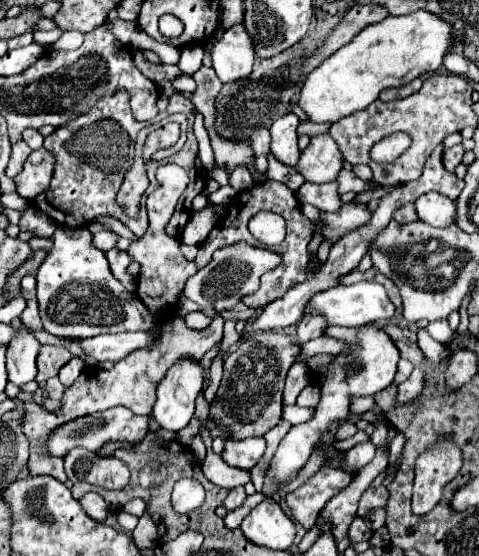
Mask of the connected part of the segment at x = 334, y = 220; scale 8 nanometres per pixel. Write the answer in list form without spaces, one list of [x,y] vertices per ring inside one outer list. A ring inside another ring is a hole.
[[[343,203],[335,213],[319,213],[315,231],[323,235],[325,241],[337,243],[343,235],[367,225],[371,221],[371,211],[365,203]]]

